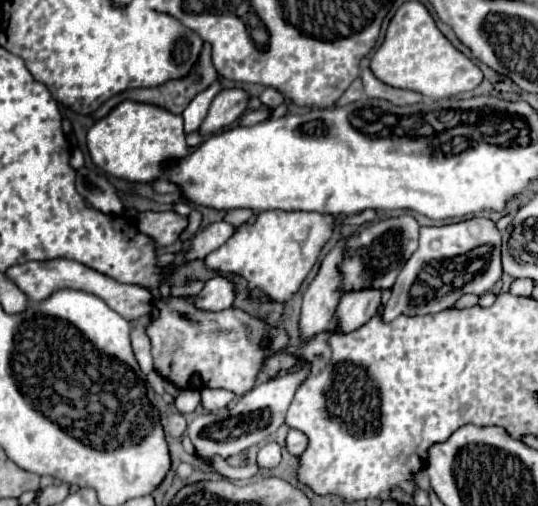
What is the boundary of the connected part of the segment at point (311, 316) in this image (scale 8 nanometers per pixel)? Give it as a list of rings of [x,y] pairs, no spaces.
[[[338,245],[324,257],[318,275],[304,293],[302,311],[298,319],[300,341],[310,341],[316,335],[328,331],[332,325],[334,311],[340,301],[338,291],[334,291],[334,287],[338,287],[338,275],[334,275],[334,263],[338,263]]]

